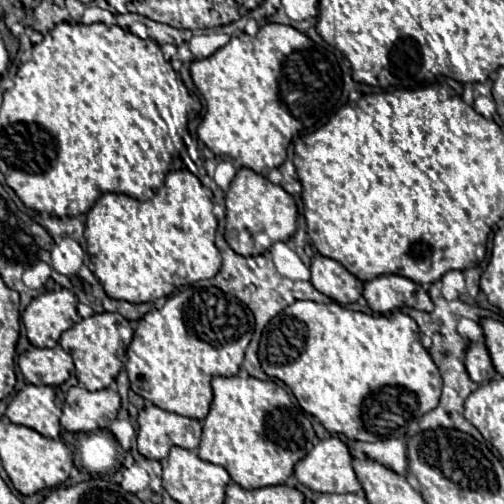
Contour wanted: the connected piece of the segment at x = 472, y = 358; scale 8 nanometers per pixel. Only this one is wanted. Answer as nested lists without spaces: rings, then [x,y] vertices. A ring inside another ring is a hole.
[[[471,342],[469,344],[469,350],[467,350],[467,358],[465,358],[465,366],[467,366],[467,372],[471,376],[473,382],[477,384],[483,384],[483,382],[489,382],[495,378],[495,366],[491,362],[491,356],[489,356],[489,350],[485,344],[481,342]]]

